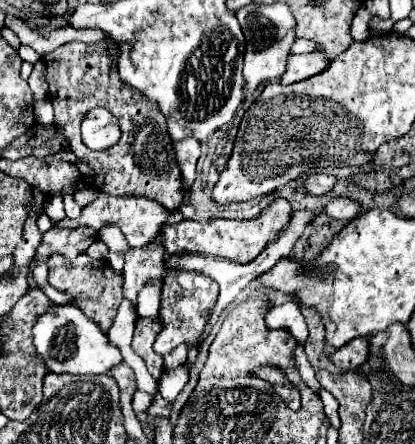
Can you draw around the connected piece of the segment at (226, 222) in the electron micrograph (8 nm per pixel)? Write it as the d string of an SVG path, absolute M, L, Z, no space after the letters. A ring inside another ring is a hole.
M282 197L274 199L258 217L254 219L212 219L201 224L192 219L184 219L175 224L169 224L162 229L162 246L170 255L183 250L192 253L212 253L222 259L234 261L234 263L250 263L254 257L260 255L260 251L282 231L282 227L288 223L290 217L290 203Z

